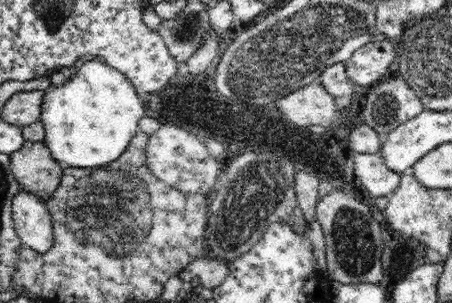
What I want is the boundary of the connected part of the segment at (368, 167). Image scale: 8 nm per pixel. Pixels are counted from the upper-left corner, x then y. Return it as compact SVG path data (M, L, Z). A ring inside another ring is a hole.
M360 153L354 157L354 170L357 179L375 197L383 197L399 187L402 174L385 164L379 153Z

